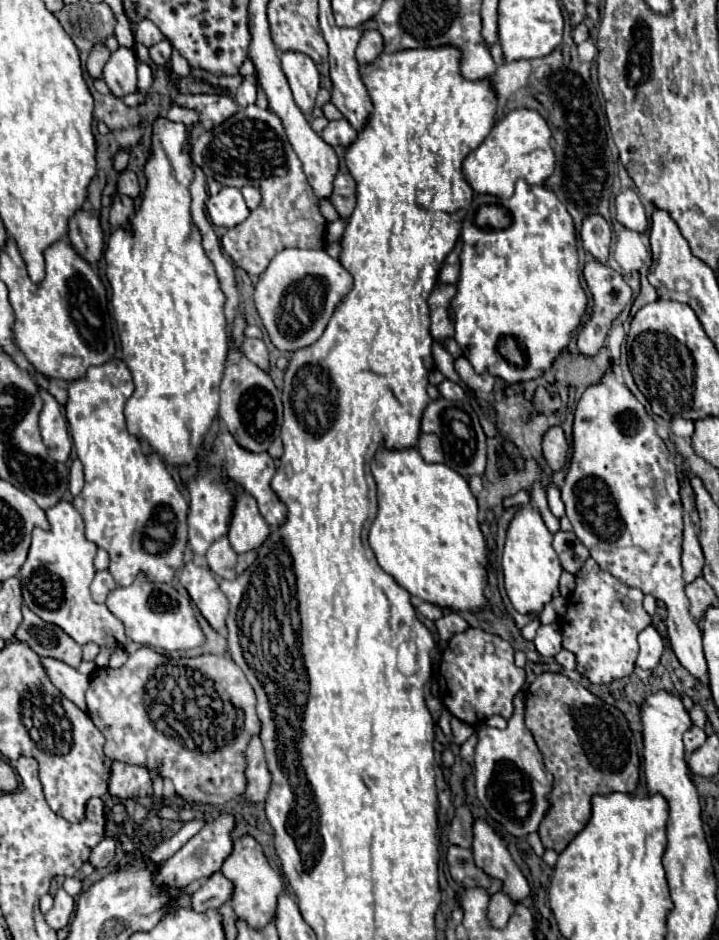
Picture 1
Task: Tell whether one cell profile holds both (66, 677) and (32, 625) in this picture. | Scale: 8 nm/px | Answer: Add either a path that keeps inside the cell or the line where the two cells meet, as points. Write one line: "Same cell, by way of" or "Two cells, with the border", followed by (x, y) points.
Two cells, with the border (40, 657), (52, 657), (55, 659), (59, 659), (59, 661), (64, 661), (65, 663), (67, 663), (67, 665), (77, 668)

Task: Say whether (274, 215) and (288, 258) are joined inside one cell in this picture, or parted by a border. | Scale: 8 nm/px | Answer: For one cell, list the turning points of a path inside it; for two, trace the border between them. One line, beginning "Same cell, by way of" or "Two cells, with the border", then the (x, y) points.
Two cells, with the border (255, 280), (267, 269), (271, 259), (283, 249), (325, 249)

